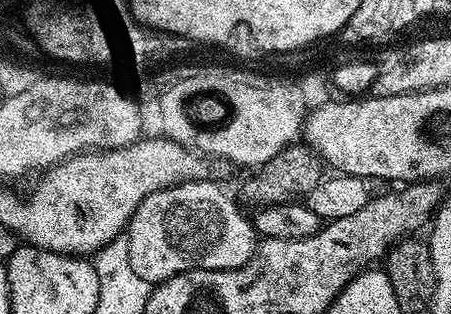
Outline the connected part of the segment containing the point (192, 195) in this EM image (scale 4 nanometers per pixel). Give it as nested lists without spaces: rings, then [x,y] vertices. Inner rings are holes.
[[[205,177],[203,179],[191,179],[189,183],[176,183],[173,187],[167,187],[161,191],[155,191],[145,197],[138,205],[138,209],[132,214],[132,220],[126,228],[126,238],[128,240],[128,252],[130,253],[130,265],[134,269],[134,273],[138,273],[138,277],[142,277],[147,283],[159,285],[165,279],[174,277],[183,271],[193,271],[195,267],[198,269],[238,269],[245,267],[251,261],[253,255],[256,254],[258,246],[258,234],[253,227],[253,220],[247,215],[244,216],[241,204],[235,198],[232,199],[219,187],[216,183],[211,183],[211,178]]]

